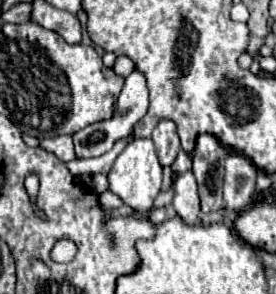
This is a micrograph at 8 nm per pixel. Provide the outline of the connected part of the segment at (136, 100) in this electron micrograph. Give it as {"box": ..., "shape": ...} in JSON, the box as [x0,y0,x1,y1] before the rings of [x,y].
{"box":[72,71,148,159],"shape":[[[134,71],[124,81],[124,89],[120,91],[118,101],[116,101],[116,113],[110,119],[92,123],[92,125],[88,125],[82,131],[78,131],[78,133],[72,135],[74,137],[76,157],[78,159],[90,159],[90,157],[98,157],[98,155],[110,151],[118,139],[124,139],[124,137],[132,135],[132,127],[146,115],[146,111],[148,111],[148,87],[146,87],[146,79],[144,79],[142,73]]]}

